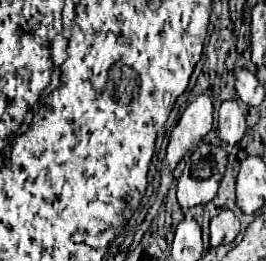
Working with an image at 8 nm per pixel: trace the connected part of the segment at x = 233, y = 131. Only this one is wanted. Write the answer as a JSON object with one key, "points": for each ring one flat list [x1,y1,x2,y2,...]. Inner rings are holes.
{"points":[[224,101,218,111,218,135,226,145,236,145,246,131,246,119,236,101]]}

